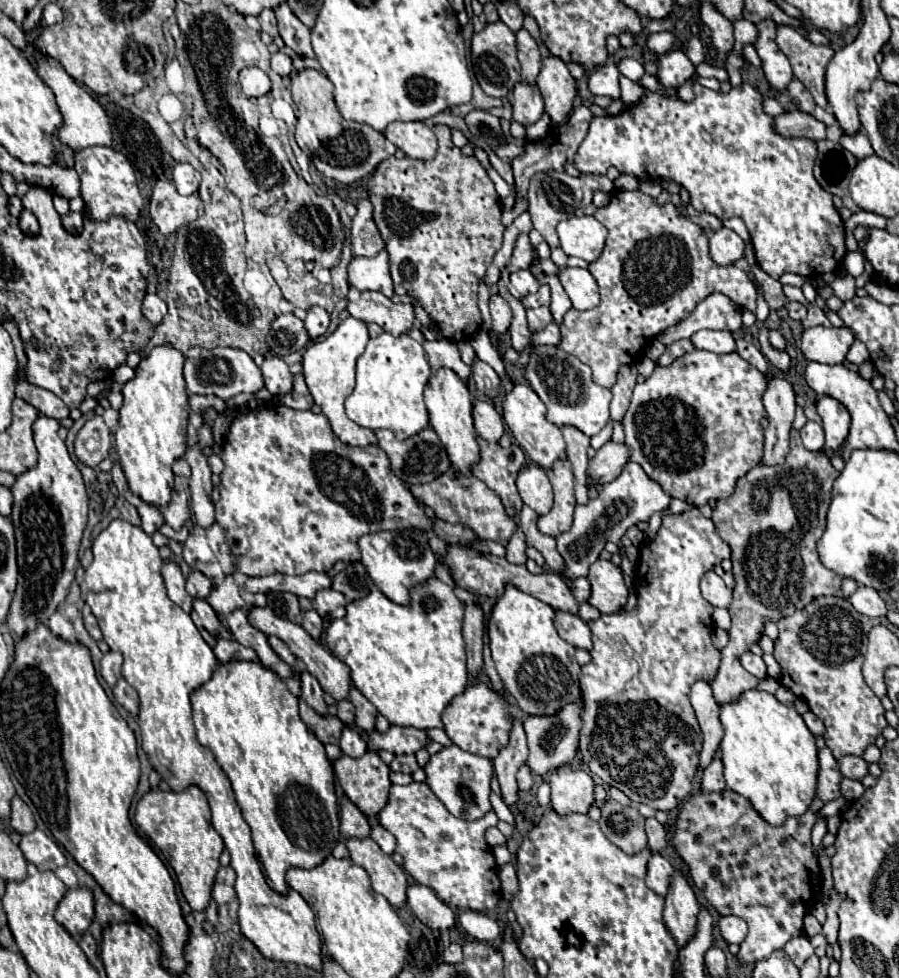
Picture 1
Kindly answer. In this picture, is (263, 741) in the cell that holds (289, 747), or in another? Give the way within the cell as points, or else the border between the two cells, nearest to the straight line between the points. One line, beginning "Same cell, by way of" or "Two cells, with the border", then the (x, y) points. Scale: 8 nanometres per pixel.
Same cell, by way of (275, 744)

